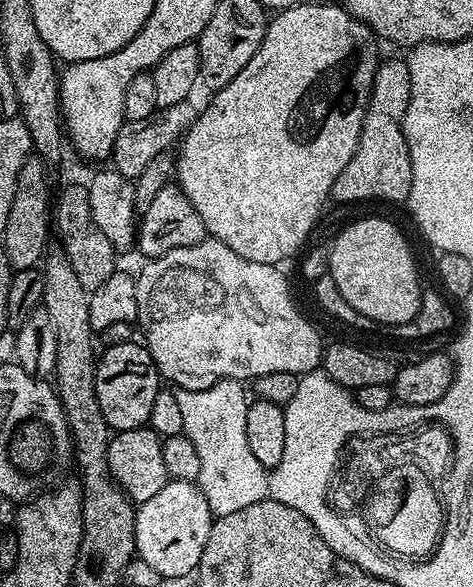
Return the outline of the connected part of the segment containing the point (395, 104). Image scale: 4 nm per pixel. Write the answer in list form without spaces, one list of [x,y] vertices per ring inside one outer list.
[[[403,57],[381,61],[376,69],[370,92],[368,109],[354,156],[342,168],[342,176],[332,189],[332,198],[340,202],[364,202],[367,198],[381,198],[384,202],[403,203],[410,192],[412,165],[404,135],[404,113],[410,104],[410,68]]]

